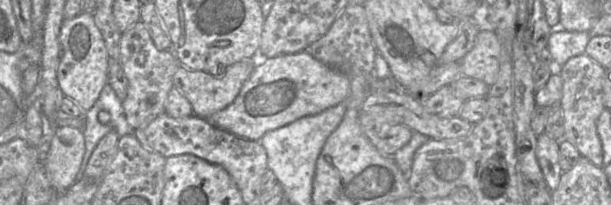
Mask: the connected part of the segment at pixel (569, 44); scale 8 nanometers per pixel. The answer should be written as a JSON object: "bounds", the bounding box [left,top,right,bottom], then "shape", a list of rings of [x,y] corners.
{"bounds":[547,28,592,71],"shape":[[[554,28],[550,34],[547,49],[557,65],[557,71],[570,58],[585,54],[586,46],[592,36],[587,31],[567,31]]]}

